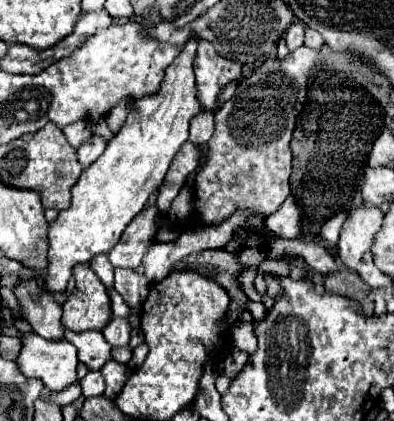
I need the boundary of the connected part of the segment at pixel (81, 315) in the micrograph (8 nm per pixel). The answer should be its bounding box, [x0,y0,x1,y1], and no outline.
[62,264,110,332]

